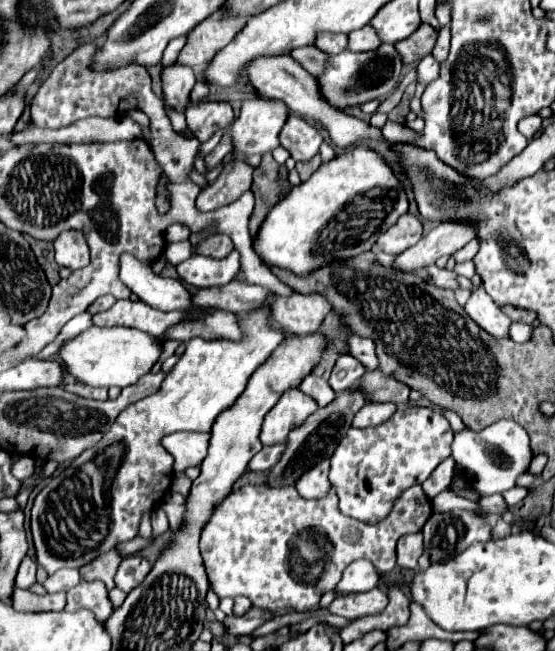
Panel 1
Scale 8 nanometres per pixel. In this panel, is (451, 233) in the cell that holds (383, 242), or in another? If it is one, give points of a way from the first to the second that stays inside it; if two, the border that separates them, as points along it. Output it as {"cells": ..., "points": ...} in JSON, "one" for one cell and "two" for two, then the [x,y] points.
{"cells":"two","points":[[395,255],[417,244],[426,232]]}

